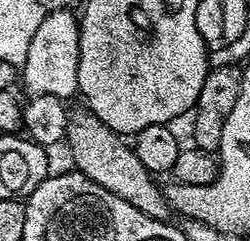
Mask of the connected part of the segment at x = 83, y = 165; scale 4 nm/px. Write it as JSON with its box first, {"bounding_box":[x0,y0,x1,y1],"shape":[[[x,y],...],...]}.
{"bounding_box":[65,111,168,218],"shape":[[[76,111],[70,113],[70,122],[66,128],[65,144],[70,145],[70,157],[74,160],[73,168],[79,173],[83,173],[92,183],[100,183],[104,191],[112,191],[112,195],[120,195],[124,203],[132,203],[136,211],[144,211],[144,215],[165,218],[168,213],[166,195],[163,186],[157,185],[155,174],[149,173],[136,159],[133,148],[126,145],[121,136],[113,133],[96,115],[89,111]]]}

